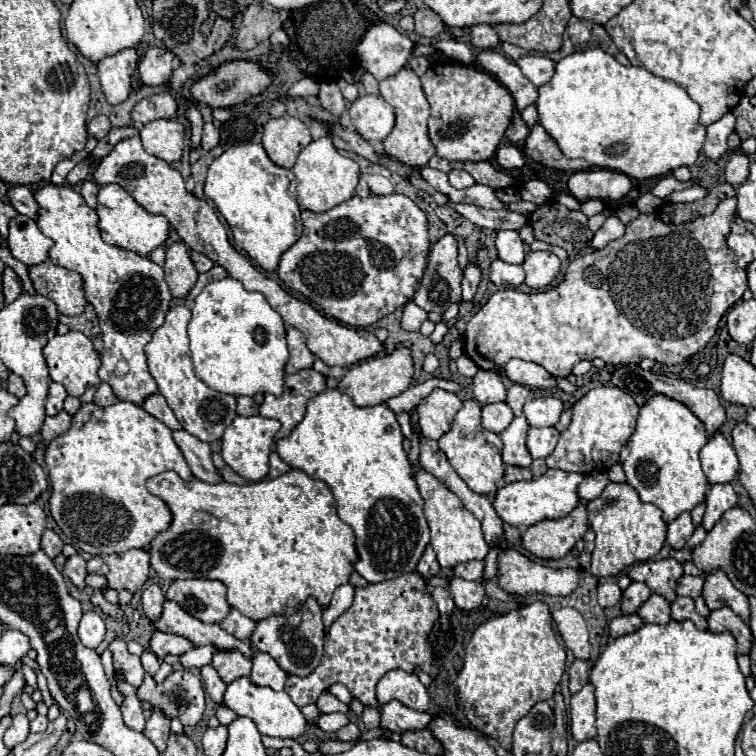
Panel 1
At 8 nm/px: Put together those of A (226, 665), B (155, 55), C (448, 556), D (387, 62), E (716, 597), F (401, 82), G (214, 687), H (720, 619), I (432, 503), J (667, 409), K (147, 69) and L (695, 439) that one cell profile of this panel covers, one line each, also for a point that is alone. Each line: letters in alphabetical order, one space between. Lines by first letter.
A
B K
C I
D
E
F
G
H
J L

